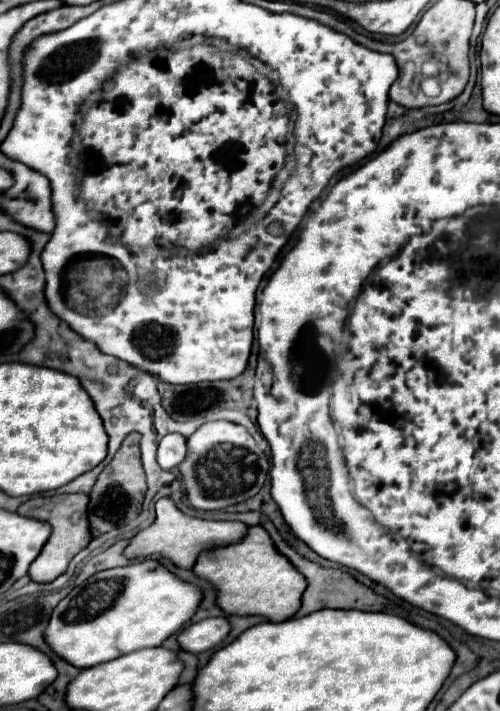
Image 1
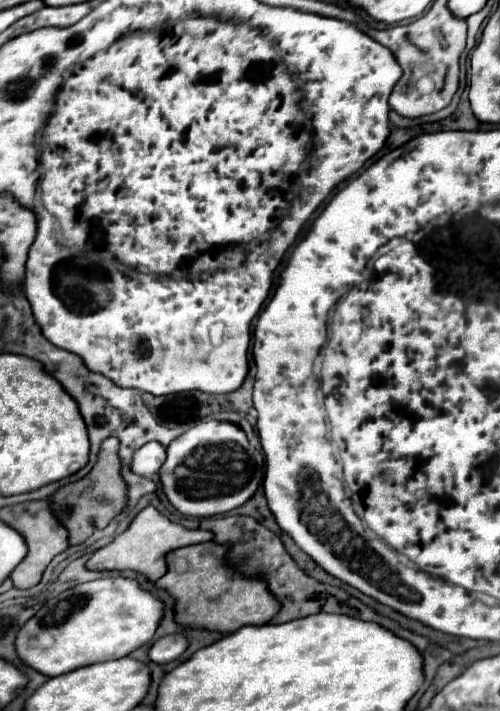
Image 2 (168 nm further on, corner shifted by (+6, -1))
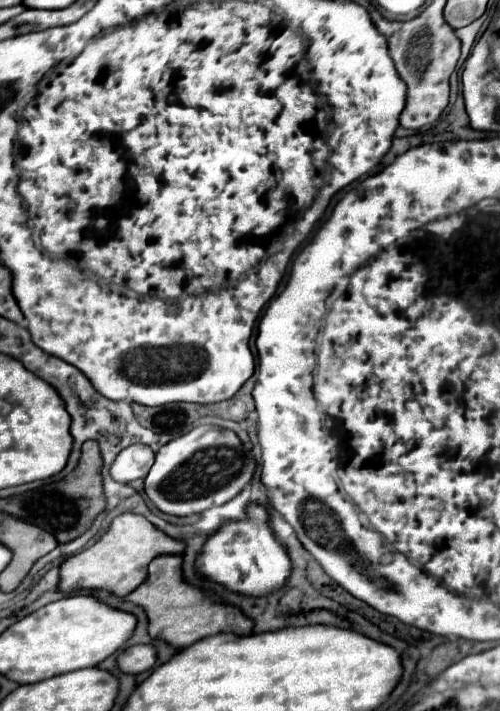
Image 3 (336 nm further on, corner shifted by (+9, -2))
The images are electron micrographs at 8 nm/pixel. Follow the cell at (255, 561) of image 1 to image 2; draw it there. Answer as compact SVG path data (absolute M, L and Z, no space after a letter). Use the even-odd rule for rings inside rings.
M216 542L184 546L184 548L176 548L176 550L166 554L168 572L160 580L156 580L156 588L166 590L174 598L174 620L176 620L176 624L186 626L186 628L204 628L208 632L230 634L230 632L236 632L242 626L268 624L274 618L274 614L280 610L280 604L268 592L266 582L244 580L240 574L236 574L232 568L226 566L224 554L226 554L226 546L220 546Z

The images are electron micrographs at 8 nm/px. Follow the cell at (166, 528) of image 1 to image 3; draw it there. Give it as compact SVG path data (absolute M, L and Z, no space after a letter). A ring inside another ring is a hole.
M123 513L113 519L111 527L107 533L89 549L83 549L81 553L69 557L61 565L61 581L59 589L65 593L77 589L77 587L87 587L87 589L107 589L113 591L115 595L123 597L135 591L143 579L147 579L147 567L153 561L155 555L161 553L183 553L185 543L177 541L163 531L159 531L149 519L137 513Z

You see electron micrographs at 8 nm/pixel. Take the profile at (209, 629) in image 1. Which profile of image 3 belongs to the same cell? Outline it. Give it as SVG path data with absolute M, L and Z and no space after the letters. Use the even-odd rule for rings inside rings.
M133 645L117 657L119 669L123 673L143 673L149 671L157 661L157 649L153 645Z

